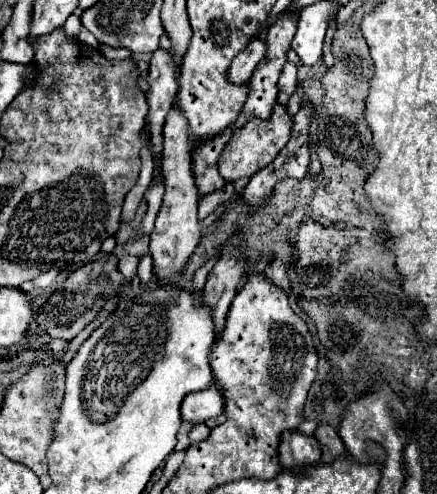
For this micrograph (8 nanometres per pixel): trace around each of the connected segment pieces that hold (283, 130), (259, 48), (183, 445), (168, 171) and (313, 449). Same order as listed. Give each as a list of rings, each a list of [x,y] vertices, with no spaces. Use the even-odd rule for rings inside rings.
[[[276,104],[272,110],[272,116],[268,120],[262,118],[248,118],[246,126],[232,130],[232,138],[224,146],[220,160],[218,160],[218,172],[226,182],[236,182],[238,178],[250,178],[256,174],[256,170],[262,170],[276,158],[276,154],[286,146],[288,138],[292,134],[292,116],[288,114],[288,108],[282,104]]]
[[[260,38],[250,40],[250,46],[232,60],[232,64],[228,68],[228,78],[232,82],[236,82],[236,84],[238,82],[246,82],[252,76],[254,68],[258,66],[258,62],[264,58],[266,50],[268,48],[266,48],[264,40],[260,40]]]
[[[183,422],[177,433],[177,444],[175,446],[175,450],[185,450],[190,444],[190,439],[187,436],[190,430],[194,427],[193,423]]]
[[[172,106],[164,124],[164,150],[162,150],[162,170],[166,178],[164,204],[158,212],[154,230],[150,234],[150,256],[154,260],[154,272],[158,274],[164,286],[176,282],[176,276],[184,270],[190,254],[194,252],[200,240],[200,222],[198,222],[198,188],[194,184],[192,160],[190,160],[190,142],[188,142],[188,122]]]
[[[286,430],[280,436],[278,456],[282,468],[300,470],[300,466],[320,462],[320,446],[314,436],[306,436],[298,430]]]

